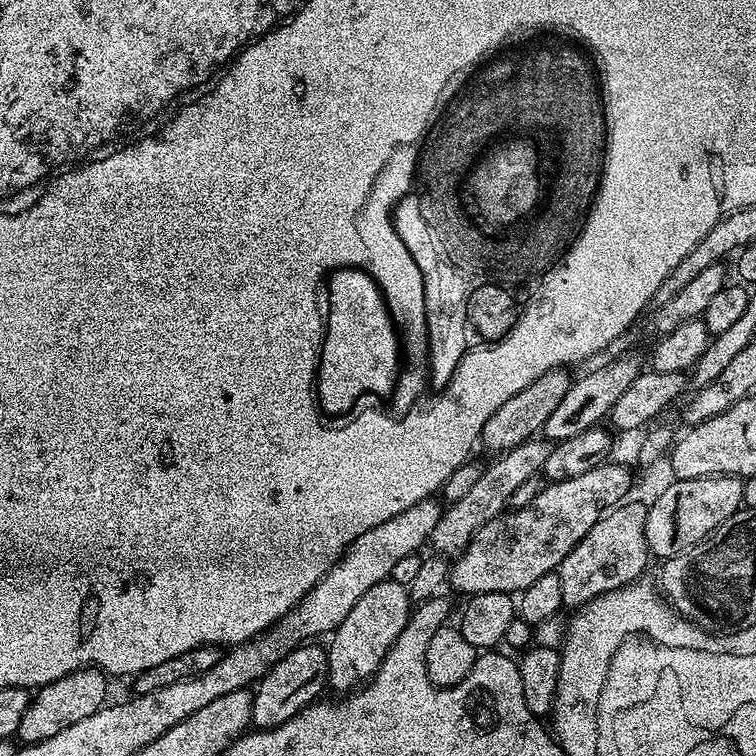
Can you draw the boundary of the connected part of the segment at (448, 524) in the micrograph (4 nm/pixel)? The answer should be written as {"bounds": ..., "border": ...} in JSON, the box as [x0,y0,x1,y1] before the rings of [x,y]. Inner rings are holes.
{"bounds":[431,438,553,558],"border":[[[533,438],[509,448],[507,452],[499,453],[493,459],[496,461],[485,467],[482,478],[478,478],[478,482],[474,482],[474,487],[466,494],[466,498],[451,501],[441,511],[438,526],[434,526],[432,531],[431,547],[436,547],[433,549],[445,558],[459,556],[464,547],[472,541],[472,535],[482,525],[490,522],[490,518],[499,516],[508,508],[514,490],[518,490],[518,486],[522,486],[522,482],[543,473],[546,458],[550,458],[552,447],[553,445],[544,438]]]}

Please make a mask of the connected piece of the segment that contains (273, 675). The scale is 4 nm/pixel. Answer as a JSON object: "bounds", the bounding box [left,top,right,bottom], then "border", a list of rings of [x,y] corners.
{"bounds":[252,642,328,730],"border":[[[301,642],[265,676],[261,676],[252,692],[252,724],[260,730],[271,730],[294,718],[303,708],[321,699],[319,684],[328,679],[328,649],[320,642]]]}

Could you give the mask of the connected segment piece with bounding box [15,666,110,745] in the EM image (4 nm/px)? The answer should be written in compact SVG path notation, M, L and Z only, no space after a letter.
M89 666L68 672L62 678L44 685L29 699L26 714L22 714L22 722L18 722L15 739L21 745L37 744L46 738L54 738L58 730L66 730L66 726L74 726L74 722L82 722L82 718L90 718L90 714L105 707L109 699L108 683L110 680L105 673Z

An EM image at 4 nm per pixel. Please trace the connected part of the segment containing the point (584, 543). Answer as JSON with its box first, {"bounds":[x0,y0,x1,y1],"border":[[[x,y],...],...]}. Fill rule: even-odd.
{"bounds":[558,502,650,606],"border":[[[621,502],[606,511],[601,519],[561,563],[558,571],[562,582],[562,598],[565,605],[579,606],[607,592],[637,583],[650,561],[646,542],[646,518],[648,509],[642,503]]]}

